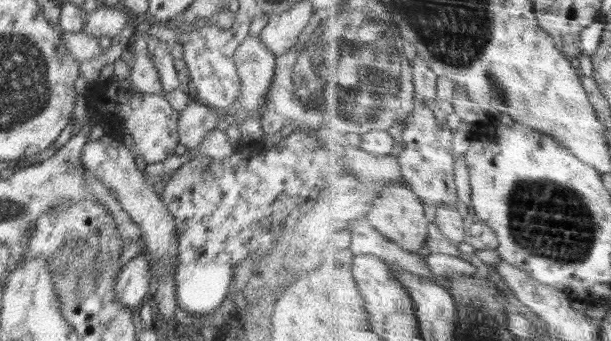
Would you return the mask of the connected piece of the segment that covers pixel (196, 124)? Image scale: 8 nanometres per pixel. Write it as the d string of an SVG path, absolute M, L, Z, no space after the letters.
M193 98L183 111L179 112L178 119L178 144L183 145L188 151L195 150L203 143L205 134L222 127L214 109Z

